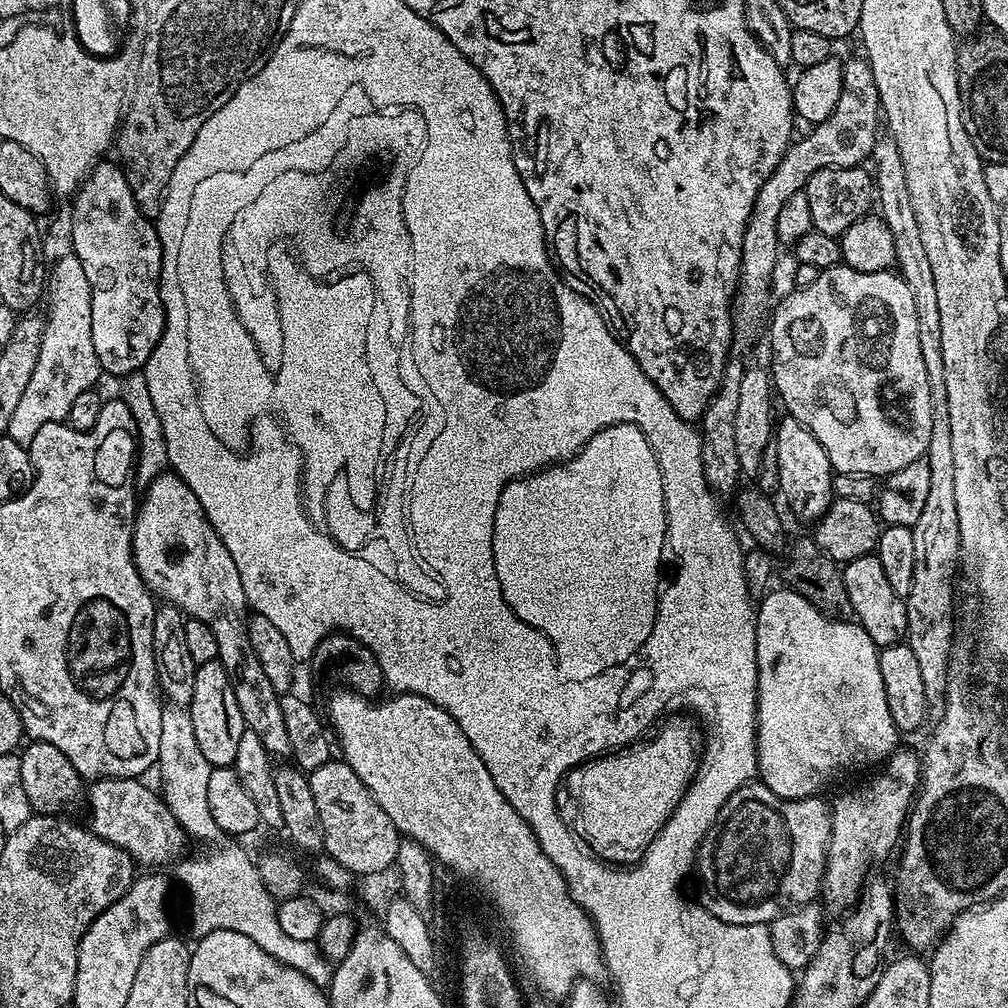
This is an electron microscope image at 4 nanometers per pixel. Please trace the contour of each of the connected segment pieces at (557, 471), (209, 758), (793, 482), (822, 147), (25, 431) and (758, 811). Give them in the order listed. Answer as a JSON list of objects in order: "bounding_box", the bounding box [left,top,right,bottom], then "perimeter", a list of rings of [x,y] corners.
[{"bounding_box":[492,424,666,682],"perimeter":[[[610,424],[601,432],[594,434],[590,442],[576,456],[563,464],[553,464],[533,472],[519,480],[512,480],[500,495],[498,510],[494,514],[494,534],[492,535],[494,550],[494,570],[498,574],[498,582],[502,586],[502,594],[522,618],[522,622],[538,630],[552,644],[552,654],[556,657],[556,673],[565,682],[582,682],[586,678],[594,678],[603,672],[611,673],[612,668],[624,664],[639,653],[640,647],[650,638],[650,630],[656,621],[656,605],[662,591],[660,580],[660,563],[666,560],[666,514],[664,513],[664,495],[662,494],[662,474],[658,470],[658,462],[650,442],[646,442],[646,434],[636,424]]]},{"bounding_box":[190,659,246,768],"perimeter":[[[219,659],[197,667],[190,711],[194,722],[194,738],[198,738],[198,750],[206,754],[206,762],[210,762],[213,768],[235,765],[238,742],[242,742],[242,734],[246,729],[242,710],[238,710],[238,698],[234,698],[234,686]]]},{"bounding_box":[774,415,834,522],"perimeter":[[[785,415],[784,421],[774,428],[774,442],[778,446],[778,478],[780,479],[779,495],[784,496],[792,512],[800,520],[816,522],[831,506],[834,499],[832,490],[832,463],[826,458],[826,450],[794,417]]]},{"bounding_box":[732,55,882,341],"perimeter":[[[863,55],[845,59],[842,63],[842,94],[838,98],[838,106],[834,106],[834,114],[830,114],[826,122],[808,130],[801,140],[799,137],[789,144],[778,166],[774,166],[774,174],[770,174],[770,178],[762,184],[754,210],[746,222],[740,255],[740,280],[736,283],[736,294],[732,301],[732,330],[737,341],[758,339],[760,331],[763,328],[765,331],[769,323],[768,291],[772,288],[772,275],[776,272],[778,214],[782,214],[782,206],[786,206],[790,194],[803,192],[806,182],[810,182],[818,170],[863,165],[872,155],[881,128],[882,109],[878,86],[874,82],[874,70],[870,70]]]},{"bounding_box":[8,251,102,446],"perimeter":[[[65,251],[65,256],[56,260],[47,273],[46,288],[52,292],[49,312],[46,312],[42,346],[38,354],[38,366],[34,366],[34,375],[26,391],[14,409],[10,418],[8,436],[14,442],[25,446],[31,444],[34,434],[47,424],[58,424],[67,421],[70,406],[88,388],[96,388],[96,379],[102,375],[98,362],[98,354],[94,352],[94,334],[90,322],[90,282],[86,278],[86,270],[82,270],[82,262],[75,252]]]},{"bounding_box":[694,782,832,925],"perimeter":[[[763,782],[743,784],[722,806],[718,818],[705,834],[696,854],[694,880],[700,887],[698,902],[707,912],[727,924],[771,925],[783,912],[811,904],[821,895],[824,863],[832,833],[832,814],[823,799],[783,800]]]}]

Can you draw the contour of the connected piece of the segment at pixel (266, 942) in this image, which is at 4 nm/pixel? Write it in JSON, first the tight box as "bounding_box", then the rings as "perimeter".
{"bounding_box":[175,843,334,988],"perimeter":[[[239,843],[216,844],[209,852],[204,852],[201,856],[189,855],[181,859],[175,865],[176,880],[184,887],[184,892],[190,898],[190,926],[195,933],[195,937],[202,937],[212,933],[216,929],[234,930],[235,933],[245,934],[252,942],[257,942],[260,949],[274,957],[282,965],[290,966],[298,970],[304,977],[310,978],[312,982],[321,988],[326,988],[331,984],[332,973],[334,971],[331,961],[325,959],[320,952],[319,943],[316,940],[298,940],[290,934],[284,933],[282,926],[278,923],[278,904],[262,886],[262,878],[258,878],[255,859],[244,848],[239,848]]]}

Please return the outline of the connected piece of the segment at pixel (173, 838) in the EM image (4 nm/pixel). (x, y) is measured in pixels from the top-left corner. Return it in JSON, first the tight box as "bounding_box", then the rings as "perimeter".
{"bounding_box":[88,778,186,865],"perimeter":[[[101,778],[91,781],[88,792],[88,816],[92,819],[90,830],[96,836],[108,840],[114,846],[126,850],[137,865],[144,864],[168,864],[179,861],[185,855],[184,840],[186,833],[176,820],[176,815],[168,809],[159,795],[156,796],[144,785],[145,781],[140,778],[130,780],[114,780],[111,778]]]}

